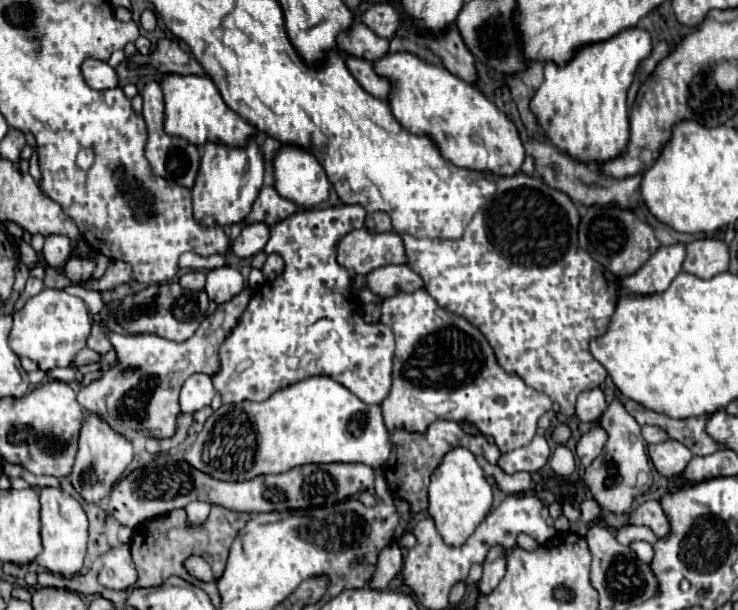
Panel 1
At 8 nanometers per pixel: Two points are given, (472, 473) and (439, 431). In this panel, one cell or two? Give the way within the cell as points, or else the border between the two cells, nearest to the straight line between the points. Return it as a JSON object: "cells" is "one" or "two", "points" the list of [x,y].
{"cells":"two","points":[[429,506],[428,488],[431,475],[442,464],[444,456],[447,456],[448,452],[451,452],[454,448],[460,447],[467,448],[478,457]]}

